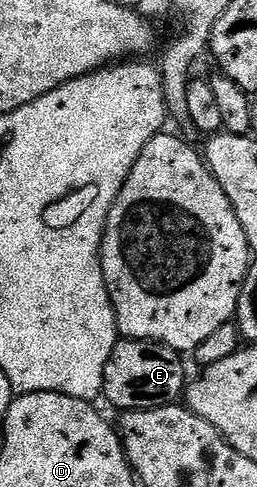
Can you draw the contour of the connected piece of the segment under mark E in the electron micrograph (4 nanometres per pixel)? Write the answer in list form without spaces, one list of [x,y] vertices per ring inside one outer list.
[[[124,338],[117,341],[114,352],[104,373],[103,397],[120,412],[129,410],[153,410],[159,406],[170,406],[181,401],[186,390],[184,362],[181,351],[161,342],[147,342]]]

